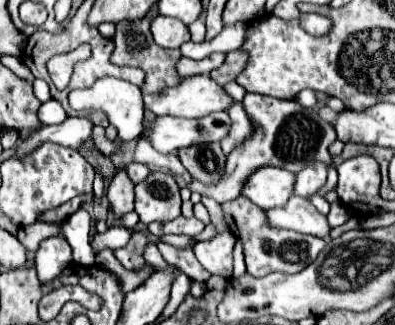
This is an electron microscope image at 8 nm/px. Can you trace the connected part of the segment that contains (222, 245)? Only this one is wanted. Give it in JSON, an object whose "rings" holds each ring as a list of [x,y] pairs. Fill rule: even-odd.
{"rings":[[[231,233],[215,235],[209,241],[199,241],[193,251],[199,263],[213,275],[231,277],[233,275],[233,245],[235,237]]]}

